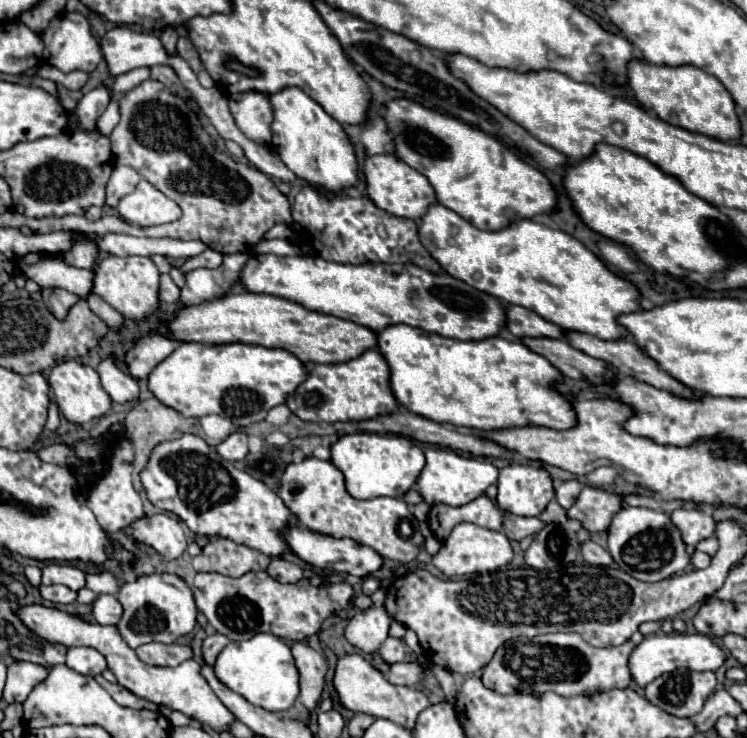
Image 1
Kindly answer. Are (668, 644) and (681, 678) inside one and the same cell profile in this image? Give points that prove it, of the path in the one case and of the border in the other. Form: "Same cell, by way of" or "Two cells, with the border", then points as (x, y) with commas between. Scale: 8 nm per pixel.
Two cells, with the border (644, 688), (652, 683), (654, 679), (660, 677), (660, 675), (674, 672), (679, 668), (699, 672), (714, 672)

